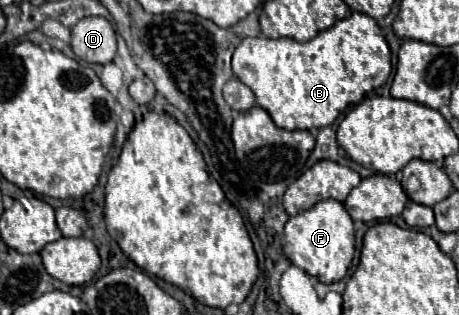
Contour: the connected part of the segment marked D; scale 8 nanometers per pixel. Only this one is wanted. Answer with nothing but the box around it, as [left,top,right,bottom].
[72,16,116,64]

